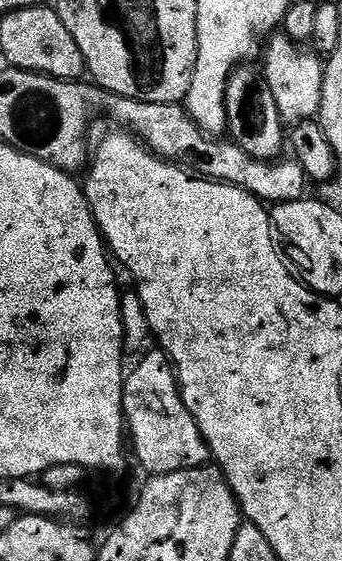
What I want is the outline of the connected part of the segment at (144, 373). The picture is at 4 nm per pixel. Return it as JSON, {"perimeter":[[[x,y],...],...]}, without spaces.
{"perimeter":[[[148,349],[123,379],[123,416],[130,441],[135,441],[135,454],[151,476],[208,465],[211,450],[197,428],[197,420],[185,408],[171,358],[166,350],[154,349]]]}

